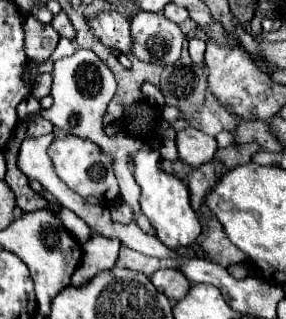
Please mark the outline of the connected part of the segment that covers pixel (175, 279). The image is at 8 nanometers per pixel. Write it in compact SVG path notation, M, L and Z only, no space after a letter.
M159 269L153 273L151 283L157 287L157 291L173 301L183 299L191 287L187 277L179 269Z

